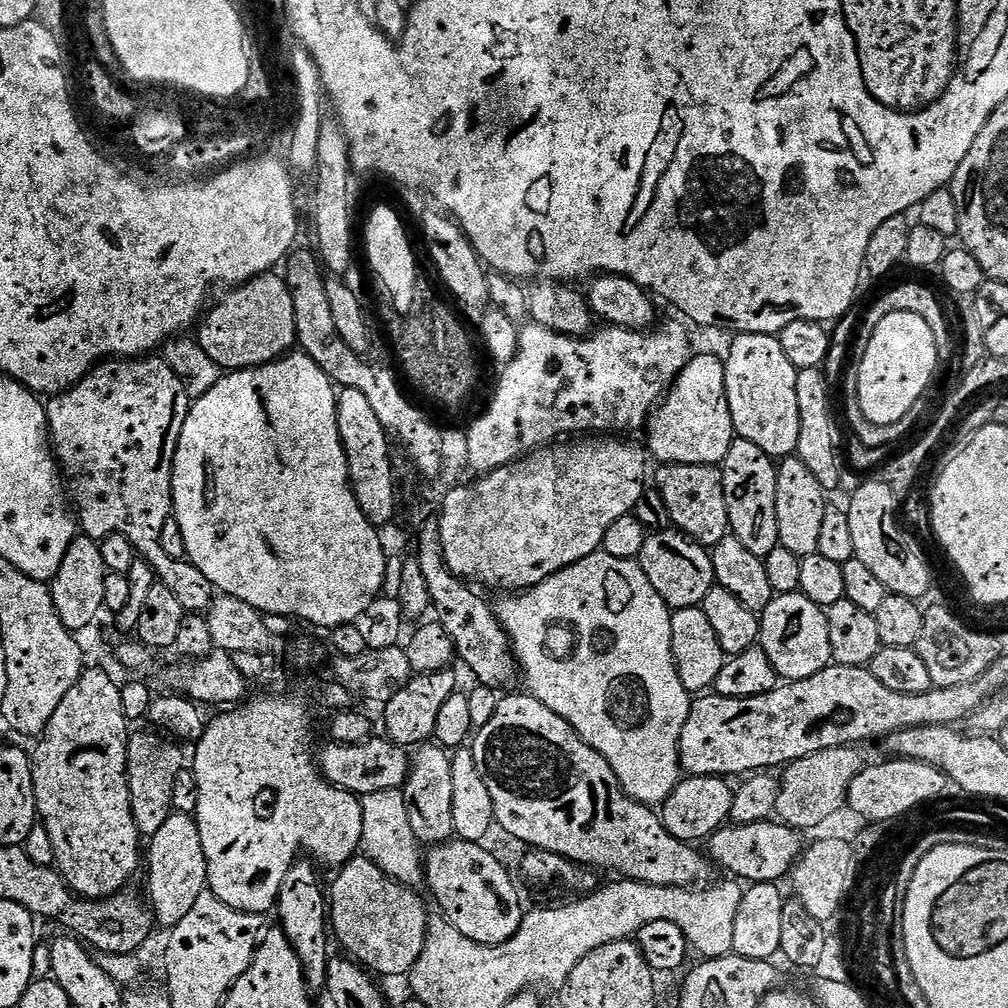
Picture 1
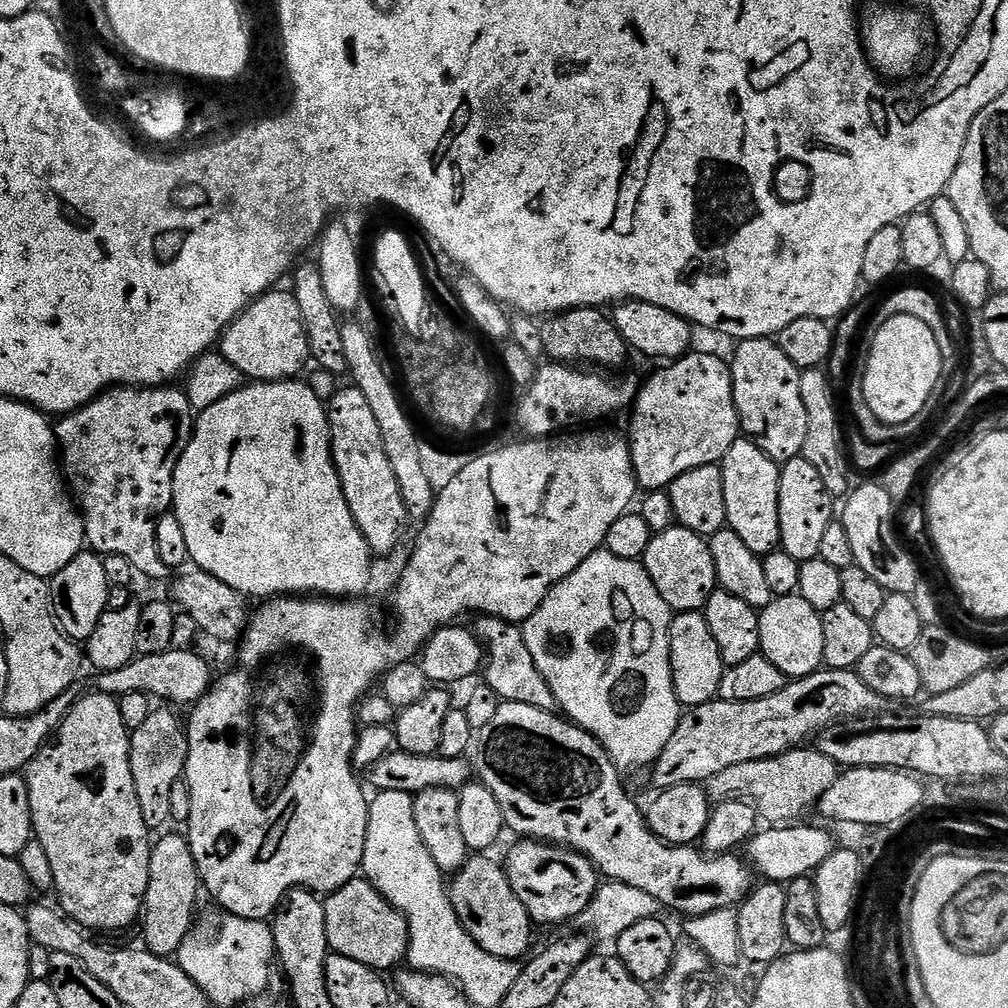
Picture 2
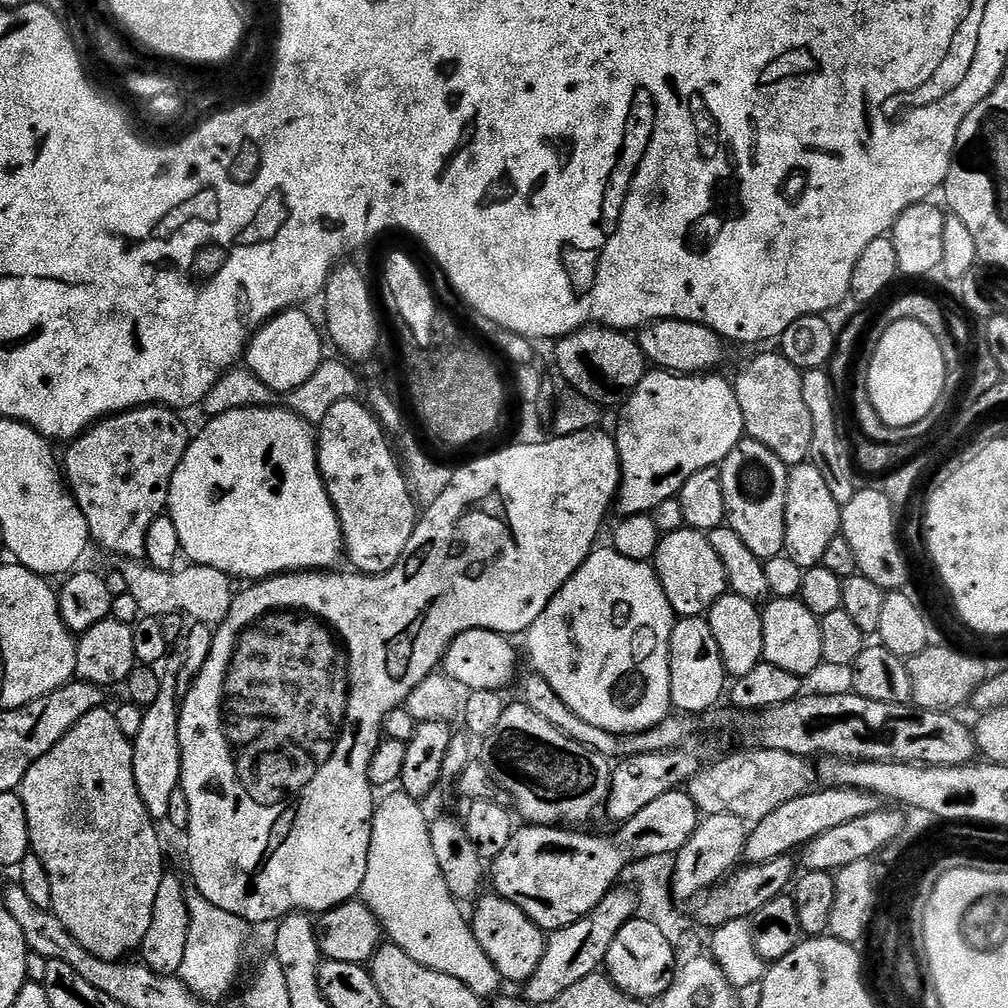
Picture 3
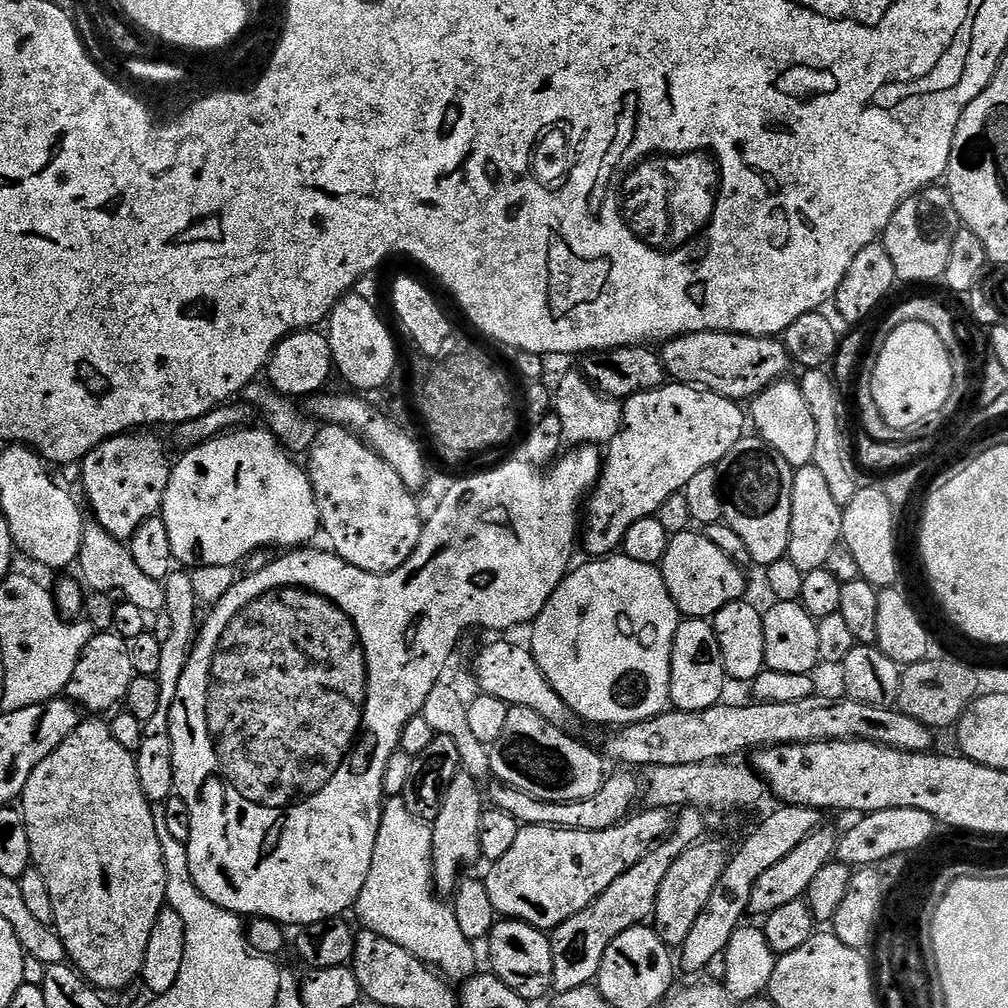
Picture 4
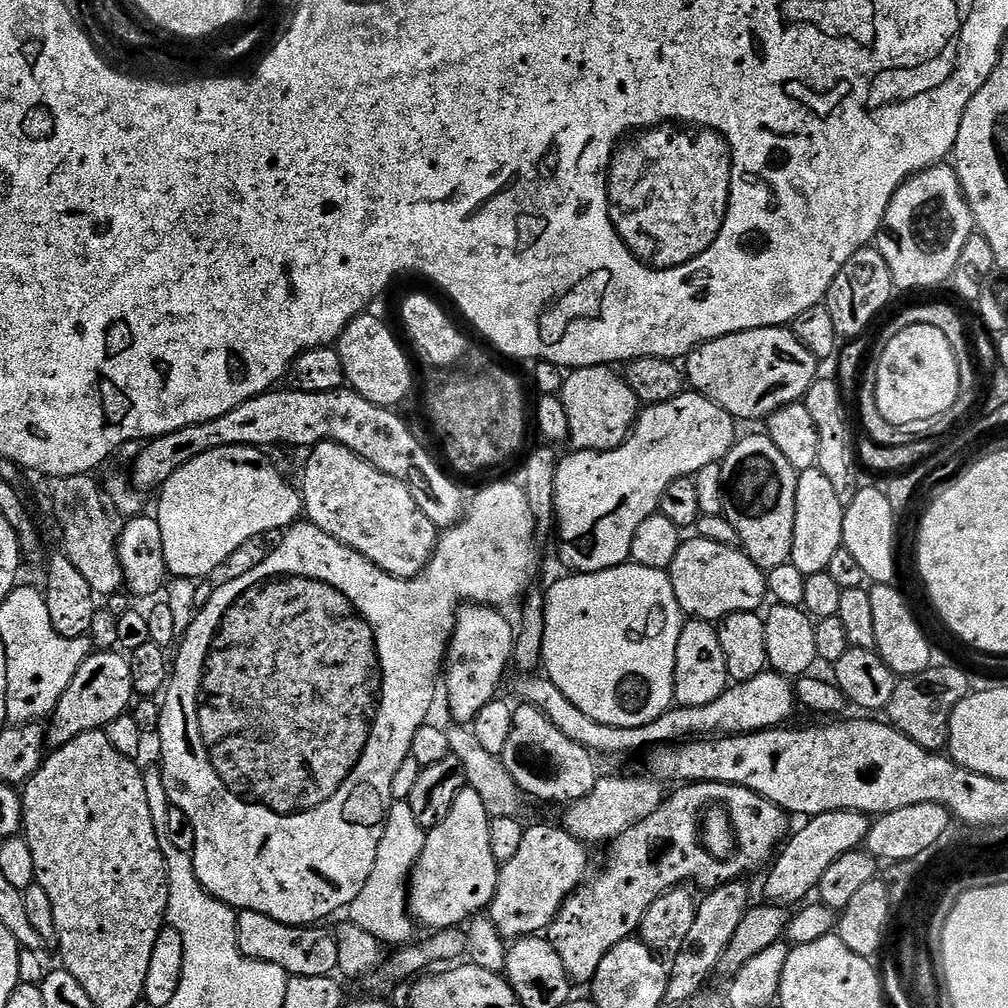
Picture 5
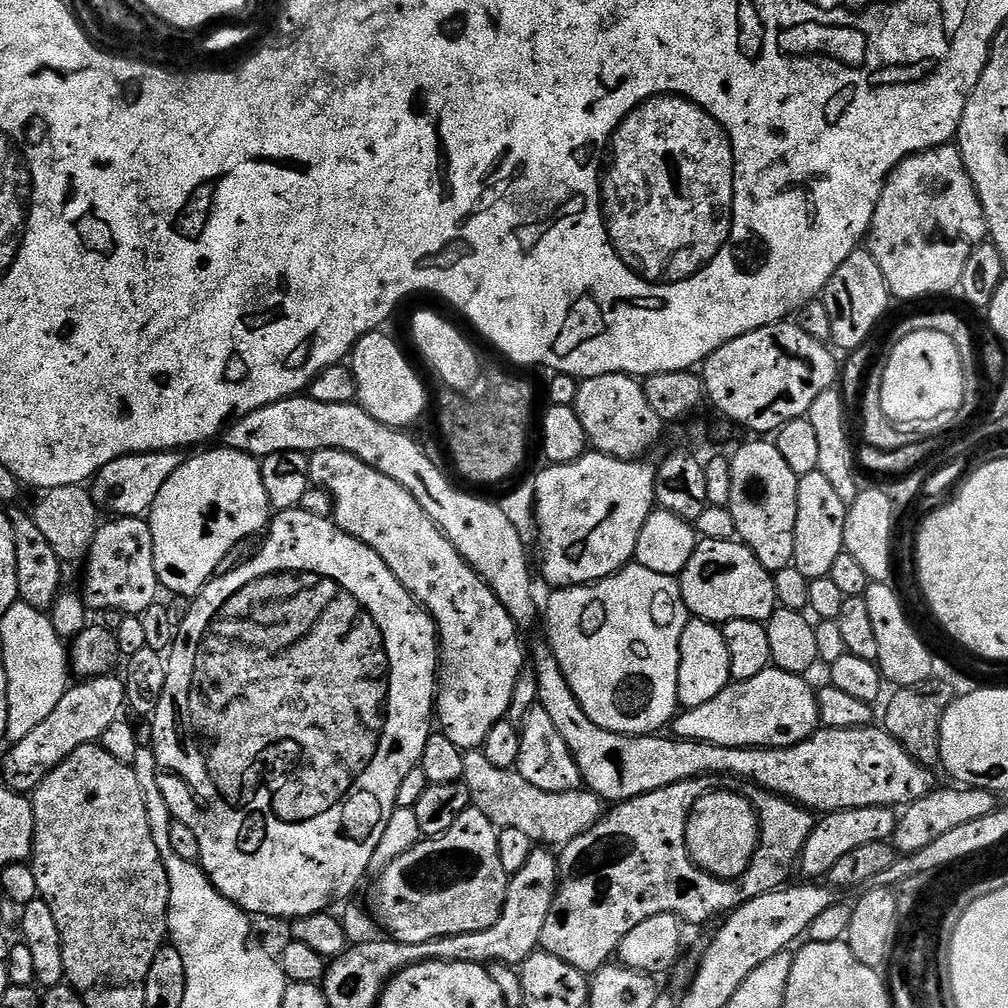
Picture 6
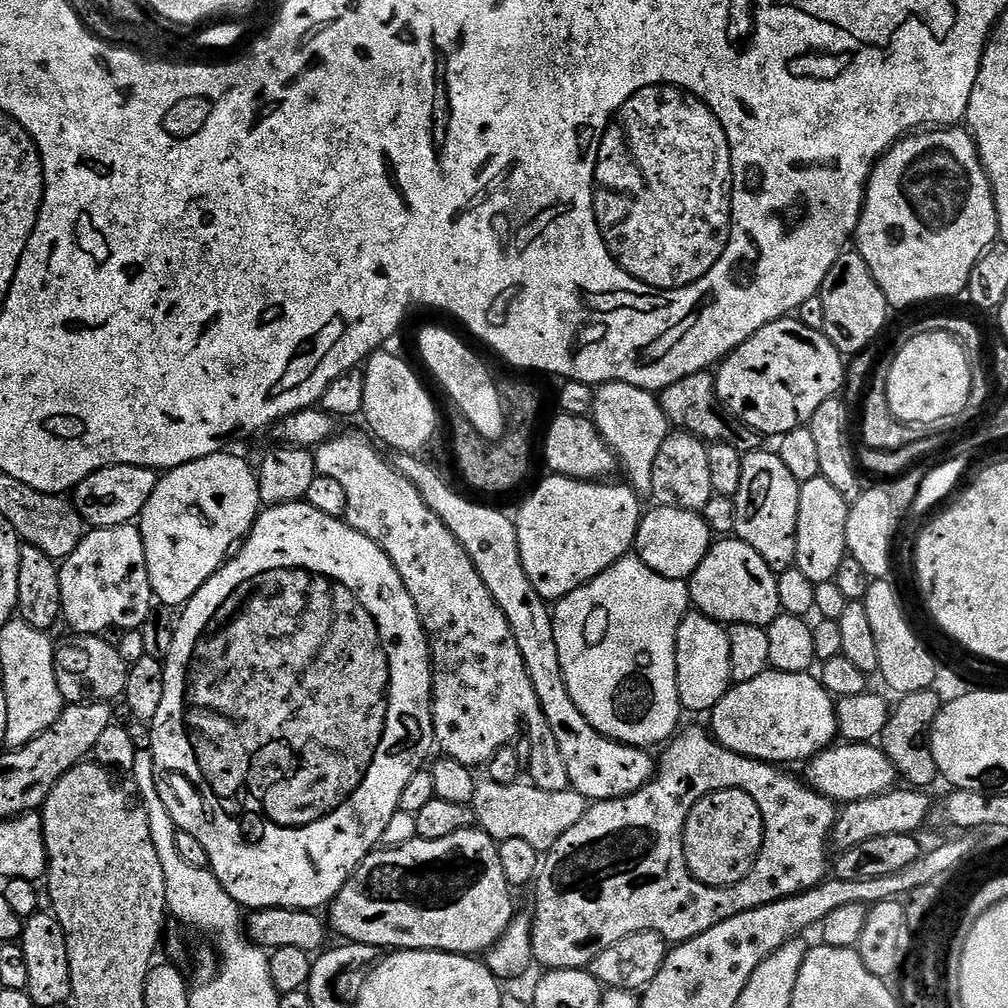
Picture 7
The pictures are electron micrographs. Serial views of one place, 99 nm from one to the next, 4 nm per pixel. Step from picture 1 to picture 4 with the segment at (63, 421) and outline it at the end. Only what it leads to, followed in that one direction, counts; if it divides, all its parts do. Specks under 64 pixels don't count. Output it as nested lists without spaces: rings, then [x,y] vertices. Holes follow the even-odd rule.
[[[133,430],[125,432],[123,436],[112,436],[109,440],[103,440],[93,452],[79,465],[78,471],[84,479],[84,496],[92,507],[91,519],[106,534],[114,538],[128,542],[132,535],[142,526],[144,520],[157,515],[164,507],[164,495],[166,486],[170,482],[173,461],[168,460],[168,448],[155,436],[152,430]]]

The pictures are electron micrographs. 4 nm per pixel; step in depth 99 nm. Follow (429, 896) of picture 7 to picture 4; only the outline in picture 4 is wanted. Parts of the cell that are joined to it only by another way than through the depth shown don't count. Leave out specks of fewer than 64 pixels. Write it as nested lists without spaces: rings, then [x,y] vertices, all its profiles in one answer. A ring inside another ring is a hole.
[[[461,770],[454,782],[450,782],[450,790],[446,790],[446,798],[442,802],[442,810],[438,810],[438,818],[431,821],[432,883],[435,884],[437,893],[455,893],[456,886],[462,879],[460,871],[467,864],[481,859],[478,830],[482,830],[482,814],[486,810],[486,800],[480,787],[470,773]]]

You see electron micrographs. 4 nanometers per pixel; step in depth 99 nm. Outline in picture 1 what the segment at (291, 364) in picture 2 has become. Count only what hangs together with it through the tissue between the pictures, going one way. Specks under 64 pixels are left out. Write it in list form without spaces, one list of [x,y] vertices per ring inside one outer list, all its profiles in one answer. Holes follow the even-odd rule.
[[[283,275],[256,276],[229,292],[232,292],[229,296],[222,297],[213,308],[211,305],[207,309],[199,325],[198,343],[214,362],[218,362],[221,370],[257,368],[293,351],[296,344],[294,298]]]

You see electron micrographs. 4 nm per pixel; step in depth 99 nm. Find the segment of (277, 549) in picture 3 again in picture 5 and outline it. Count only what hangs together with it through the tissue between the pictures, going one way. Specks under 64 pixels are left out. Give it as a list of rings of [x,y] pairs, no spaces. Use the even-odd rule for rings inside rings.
[[[222,446],[218,450],[210,450],[206,454],[198,454],[198,458],[190,458],[186,466],[182,466],[159,489],[160,501],[156,504],[154,515],[162,530],[162,550],[164,561],[173,577],[199,581],[199,576],[211,577],[212,571],[238,546],[257,538],[267,537],[267,532],[279,533],[297,523],[302,516],[302,496],[295,487],[284,481],[284,476],[267,460],[265,453],[259,448],[250,446]]]

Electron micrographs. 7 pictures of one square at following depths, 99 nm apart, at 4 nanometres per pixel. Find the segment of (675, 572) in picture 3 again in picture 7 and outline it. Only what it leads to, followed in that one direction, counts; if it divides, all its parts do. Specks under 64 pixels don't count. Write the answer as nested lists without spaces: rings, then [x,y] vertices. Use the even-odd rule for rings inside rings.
[[[720,538],[702,558],[702,566],[687,581],[688,594],[695,611],[725,626],[749,624],[767,628],[782,613],[778,602],[777,573],[754,550],[739,538]]]

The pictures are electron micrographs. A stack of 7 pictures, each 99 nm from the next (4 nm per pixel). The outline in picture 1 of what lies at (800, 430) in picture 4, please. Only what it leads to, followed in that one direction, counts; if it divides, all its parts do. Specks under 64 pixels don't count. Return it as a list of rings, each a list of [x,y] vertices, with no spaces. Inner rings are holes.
[[[742,332],[733,340],[724,360],[724,385],[735,435],[754,442],[770,457],[793,455],[800,433],[797,368],[786,358],[776,336]]]

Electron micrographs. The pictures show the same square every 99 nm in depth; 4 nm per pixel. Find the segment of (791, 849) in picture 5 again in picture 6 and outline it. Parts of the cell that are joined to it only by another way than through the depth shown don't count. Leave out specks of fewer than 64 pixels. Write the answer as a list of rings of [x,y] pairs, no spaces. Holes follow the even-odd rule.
[[[882,806],[843,808],[840,812],[821,815],[813,823],[810,838],[806,838],[806,844],[800,851],[799,871],[804,871],[808,875],[805,877],[812,882],[827,877],[830,866],[834,866],[834,862],[838,862],[846,854],[850,854],[850,850],[854,850],[858,846],[866,846],[870,842],[891,841],[897,819],[897,813],[891,807],[883,808]]]

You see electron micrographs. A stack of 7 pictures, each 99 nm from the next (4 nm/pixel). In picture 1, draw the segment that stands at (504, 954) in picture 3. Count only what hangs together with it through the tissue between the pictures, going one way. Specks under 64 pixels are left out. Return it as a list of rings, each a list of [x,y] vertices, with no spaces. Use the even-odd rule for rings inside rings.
[[[459,838],[435,845],[426,856],[424,879],[441,908],[437,909],[462,935],[479,944],[501,944],[514,938],[526,908],[520,905],[520,892],[503,862],[484,847]]]

